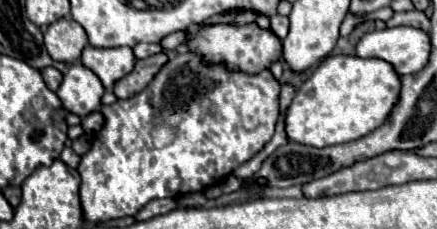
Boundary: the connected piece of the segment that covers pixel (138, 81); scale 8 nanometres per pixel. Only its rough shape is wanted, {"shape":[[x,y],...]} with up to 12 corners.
{"shape":[[163,52],[137,60],[113,92],[131,98],[147,88],[167,62]]}

